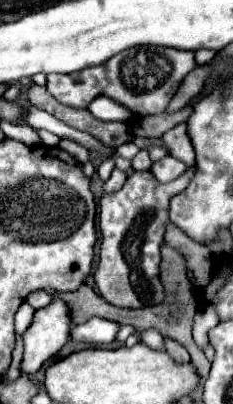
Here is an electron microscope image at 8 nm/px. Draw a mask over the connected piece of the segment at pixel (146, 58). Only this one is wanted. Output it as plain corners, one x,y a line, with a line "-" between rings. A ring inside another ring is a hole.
135,46
119,52
101,66
93,66
73,74
49,74
47,90
57,102
71,108
87,108
97,96
107,96
129,108
133,120
139,120
149,114
161,114
179,88
181,80
193,68
193,52
163,46

